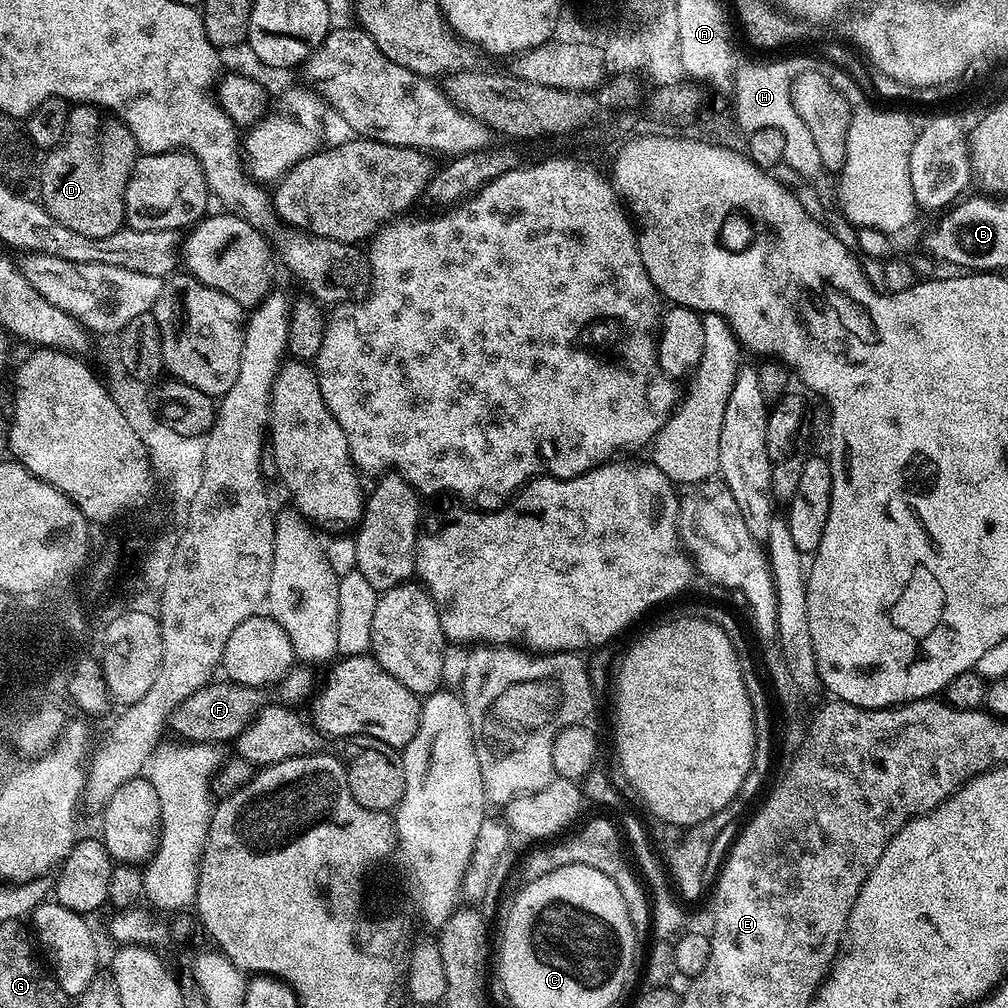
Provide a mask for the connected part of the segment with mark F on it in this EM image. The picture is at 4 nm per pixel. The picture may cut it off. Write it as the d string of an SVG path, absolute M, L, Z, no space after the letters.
M221 681L209 682L206 687L200 687L172 711L168 726L181 737L181 741L214 746L219 744L218 742L237 739L246 729L248 722L258 710L257 689Z

